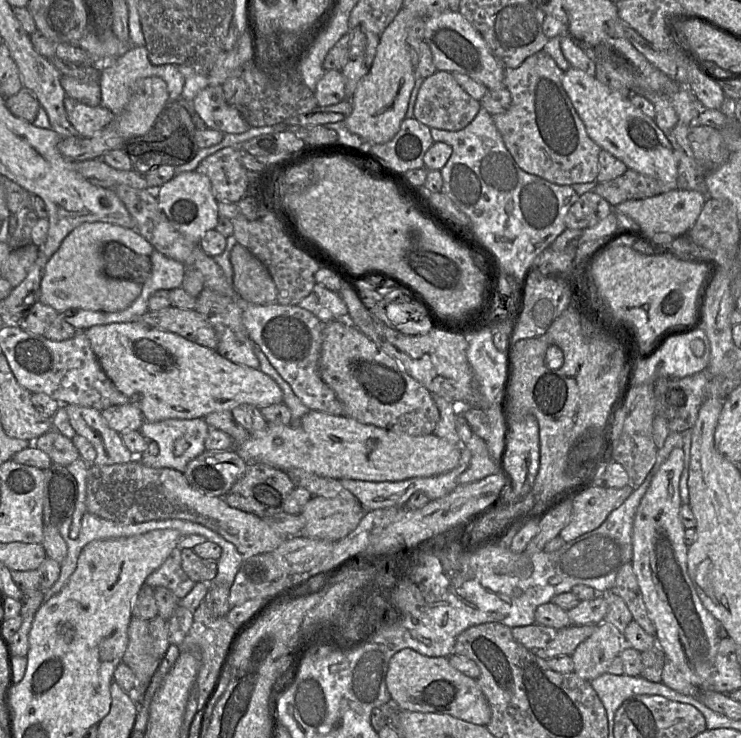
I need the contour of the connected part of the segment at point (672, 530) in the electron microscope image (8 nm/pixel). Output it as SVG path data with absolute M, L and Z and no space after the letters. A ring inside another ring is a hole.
M676 447L652 477L634 516L631 563L648 616L655 626L657 644L664 652L666 659L672 662L691 684L700 689L709 689L709 678L720 639L717 620L702 604L688 574L688 546L684 542L685 528L679 518L681 506L679 479L683 467L684 451Z

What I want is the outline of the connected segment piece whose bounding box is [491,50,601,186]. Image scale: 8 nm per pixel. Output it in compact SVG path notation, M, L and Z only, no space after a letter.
M543 50L514 69L504 70L504 85L511 95L507 111L492 120L516 164L526 173L557 185L594 182L601 148L588 136L585 125L562 86L564 71Z

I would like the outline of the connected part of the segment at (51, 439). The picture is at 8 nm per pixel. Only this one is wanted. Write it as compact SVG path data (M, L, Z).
M56 429L49 430L30 443L47 453L52 463L65 467L81 456L71 439Z

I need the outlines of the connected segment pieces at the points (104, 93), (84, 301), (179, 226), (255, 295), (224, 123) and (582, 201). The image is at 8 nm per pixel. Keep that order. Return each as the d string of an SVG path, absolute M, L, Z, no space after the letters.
M134 46L123 56L111 62L104 62L100 73L100 105L109 109L114 114L114 118L120 115L130 102L138 81L150 76L160 77L167 83L170 99L182 99L181 94L185 84L185 77L180 72L178 65L154 65L149 59L148 51L145 46Z
M85 222L67 235L59 249L47 261L38 302L54 308L58 313L70 308L95 312L119 312L128 308L141 294L143 285L116 280L103 273L101 248L111 241L140 255L150 257L154 251L153 245L136 229L106 222Z
M195 171L182 172L159 188L159 207L174 227L193 243L200 244L207 231L217 226L219 211L209 178Z
M237 243L231 251L233 286L247 302L255 305L277 303L276 285L265 267L247 248Z
M222 85L206 87L195 96L193 101L196 112L208 128L225 134L240 134L252 128L241 113L227 103Z
M594 191L579 196L565 217L565 226L571 230L594 227L612 212L612 206Z

